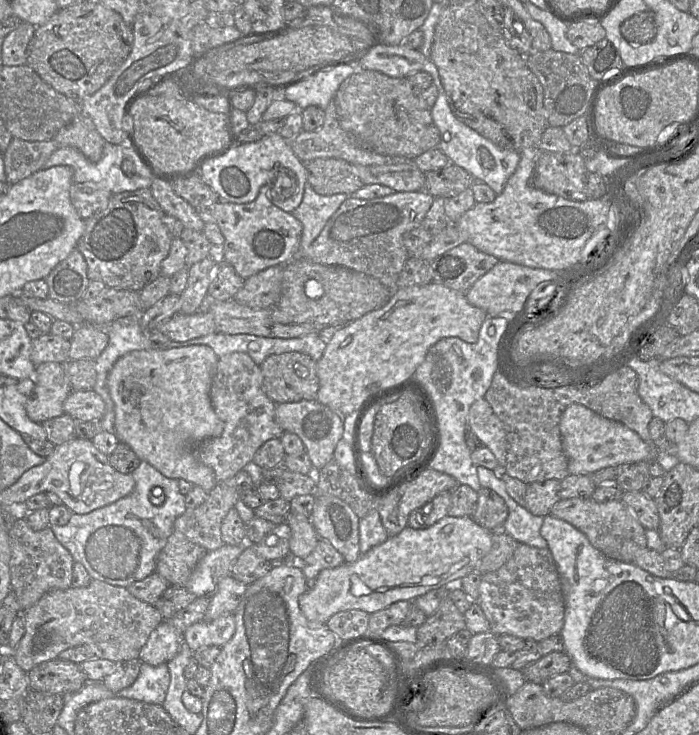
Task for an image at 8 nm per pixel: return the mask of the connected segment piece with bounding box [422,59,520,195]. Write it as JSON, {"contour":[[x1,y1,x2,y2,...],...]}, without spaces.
{"contour":[[426,59,422,65,422,70,430,74,433,84,438,89,437,100,431,109,433,122,438,128,440,135,440,142,437,146,438,149,449,158,452,164,462,167,470,173,476,181,484,182,499,195,503,191,509,177,516,170,520,160,520,153,499,148,489,139,481,136,475,130,461,122,453,114,449,106,448,97,442,86,435,64,430,59]]}

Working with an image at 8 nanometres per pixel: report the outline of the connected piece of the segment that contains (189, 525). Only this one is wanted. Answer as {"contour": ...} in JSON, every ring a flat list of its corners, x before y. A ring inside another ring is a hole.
{"contour":[[217,483,204,503,187,509,175,520,174,532,183,534,206,552,219,549,224,544,221,538,222,520,238,499,239,494,235,489]]}

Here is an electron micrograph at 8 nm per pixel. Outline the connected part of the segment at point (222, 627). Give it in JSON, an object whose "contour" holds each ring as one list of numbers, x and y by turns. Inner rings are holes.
{"contour":[[234,614,220,616,212,621,199,621,182,633,182,641,192,652,207,647,222,647,227,643,235,632]]}

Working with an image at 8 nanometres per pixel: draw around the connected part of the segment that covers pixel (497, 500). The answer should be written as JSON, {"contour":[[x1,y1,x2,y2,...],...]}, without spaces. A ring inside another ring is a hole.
{"contour":[[483,488,477,492,478,500,472,519,484,529,489,531,500,531,508,517,508,508,496,492]]}

